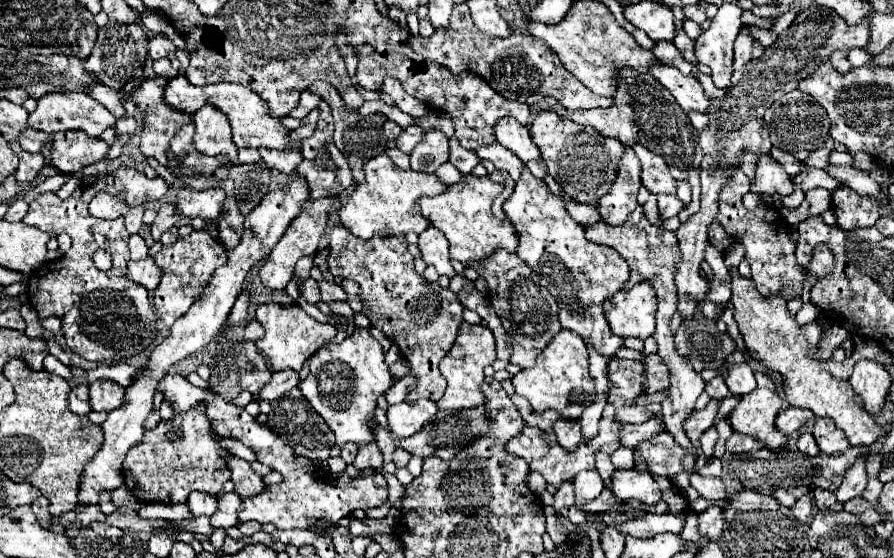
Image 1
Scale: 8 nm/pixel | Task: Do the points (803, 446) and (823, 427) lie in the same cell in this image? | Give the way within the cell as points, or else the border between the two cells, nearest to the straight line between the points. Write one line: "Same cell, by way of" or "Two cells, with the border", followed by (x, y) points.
Two cells, with the border (809, 429), (811, 433), (814, 435), (814, 438), (816, 439), (816, 444), (818, 445), (818, 448), (820, 449), (821, 453)

